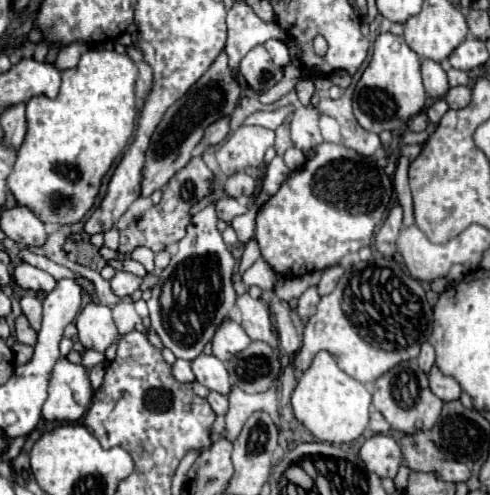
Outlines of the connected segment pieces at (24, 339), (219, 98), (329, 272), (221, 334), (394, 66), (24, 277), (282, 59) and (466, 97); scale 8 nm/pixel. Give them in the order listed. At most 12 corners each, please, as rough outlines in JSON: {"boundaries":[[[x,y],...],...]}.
{"boundaries":[[[25,316],[15,320],[15,337],[21,344],[35,344],[37,332]],[[221,52],[155,128],[141,196],[161,190],[239,100]],[[331,266],[323,272],[319,294],[325,296],[335,290],[337,280],[343,276],[341,266]],[[225,320],[211,344],[225,362],[251,344],[237,322]],[[379,34],[353,92],[367,132],[399,130],[425,108],[419,56]],[[19,262],[13,282],[23,290],[51,292],[57,284],[51,274]],[[267,40],[263,46],[277,66],[291,62],[289,50],[281,40]],[[469,86],[449,88],[449,108],[459,110],[471,100]]]}

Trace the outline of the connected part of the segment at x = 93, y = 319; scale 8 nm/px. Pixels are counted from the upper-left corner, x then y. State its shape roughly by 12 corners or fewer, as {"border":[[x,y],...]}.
{"border":[[89,302],[77,316],[77,338],[105,352],[117,338],[111,308]]}

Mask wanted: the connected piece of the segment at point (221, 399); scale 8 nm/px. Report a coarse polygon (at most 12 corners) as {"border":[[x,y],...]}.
{"border":[[209,392],[207,402],[215,414],[227,414],[227,396]]}

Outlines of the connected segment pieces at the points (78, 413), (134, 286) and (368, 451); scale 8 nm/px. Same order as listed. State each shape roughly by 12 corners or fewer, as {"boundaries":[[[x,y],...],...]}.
{"boundaries":[[[61,356],[43,418],[75,422],[93,390],[87,368]],[[117,272],[111,280],[113,292],[123,298],[139,290],[143,278]],[[395,438],[365,440],[359,456],[379,478],[395,478],[403,458]]]}

